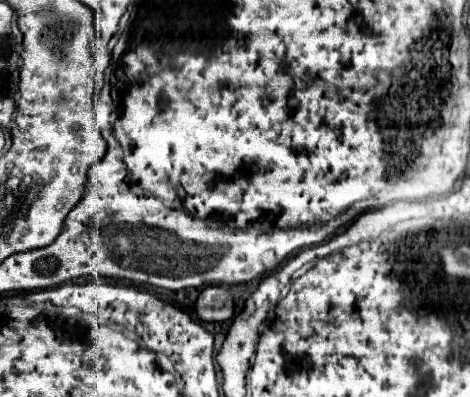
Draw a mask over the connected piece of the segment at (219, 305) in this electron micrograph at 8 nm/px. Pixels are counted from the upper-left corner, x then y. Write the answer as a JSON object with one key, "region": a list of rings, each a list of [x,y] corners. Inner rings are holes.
{"region":[[[208,286],[196,300],[196,314],[204,322],[224,322],[234,316],[234,298],[222,286]]]}

